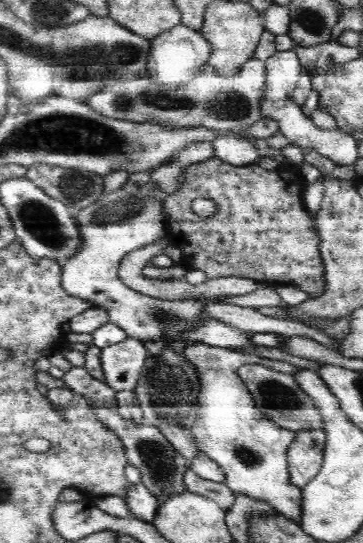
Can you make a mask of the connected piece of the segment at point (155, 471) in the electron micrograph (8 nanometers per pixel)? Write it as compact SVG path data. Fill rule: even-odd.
M83 397L87 406L91 408L91 413L99 423L107 427L108 431L115 432L119 437L120 443L123 444L125 455L127 456L130 467L139 472L139 483L142 483L152 495L159 500L159 503L166 503L167 499L181 495L187 491L183 481L185 471L190 468L187 459L167 441L162 430L154 425L147 423L136 424L135 422L123 419L119 412L110 408L103 408L93 405L91 398Z

